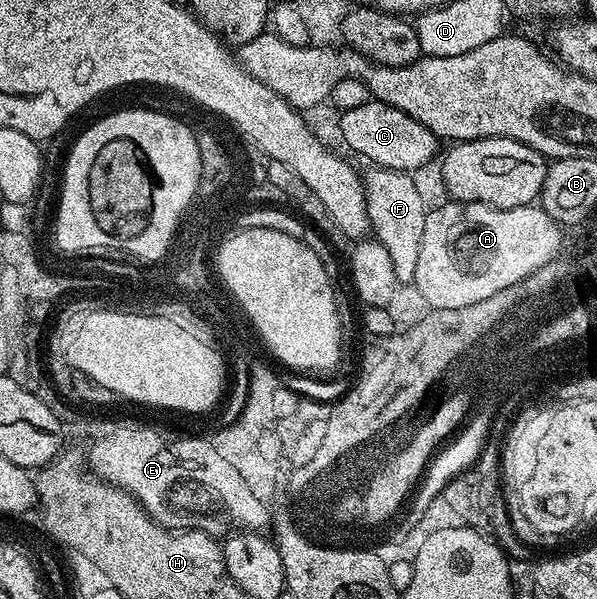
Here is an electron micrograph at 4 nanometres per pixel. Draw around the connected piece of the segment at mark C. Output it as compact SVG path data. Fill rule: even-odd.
M369 101L356 108L341 110L340 127L343 146L349 147L356 155L365 155L377 168L416 173L436 155L438 140L422 121L414 121L402 109L394 109L388 103Z

